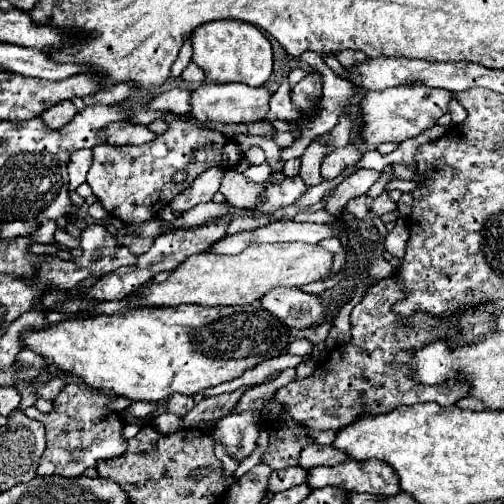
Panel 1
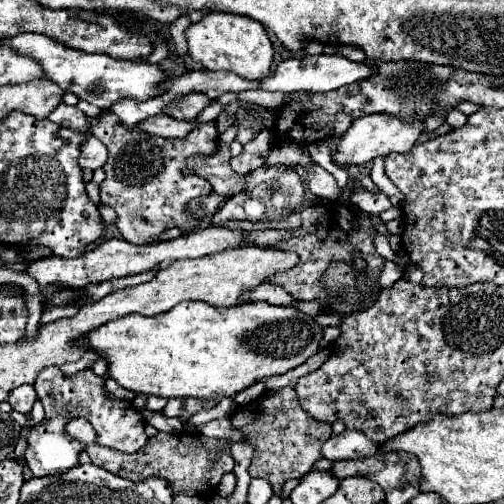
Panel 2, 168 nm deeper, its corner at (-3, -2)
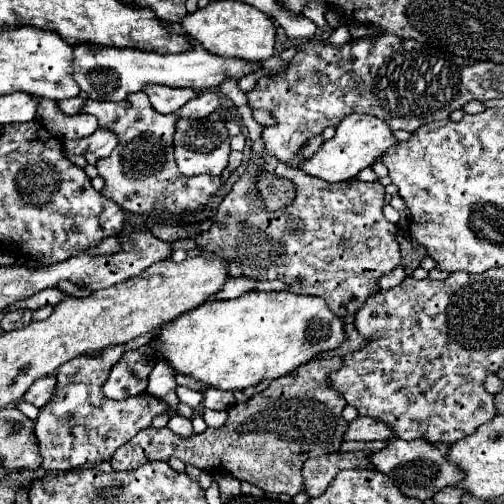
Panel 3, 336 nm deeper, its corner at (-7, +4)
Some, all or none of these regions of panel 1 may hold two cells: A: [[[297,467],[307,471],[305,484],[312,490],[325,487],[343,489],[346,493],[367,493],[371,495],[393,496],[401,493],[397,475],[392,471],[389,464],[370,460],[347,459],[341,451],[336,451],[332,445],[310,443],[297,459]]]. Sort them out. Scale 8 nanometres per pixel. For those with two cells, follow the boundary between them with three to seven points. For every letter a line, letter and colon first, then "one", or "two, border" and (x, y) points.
A: two, border (346, 458), (334, 465), (318, 465), (306, 470)

